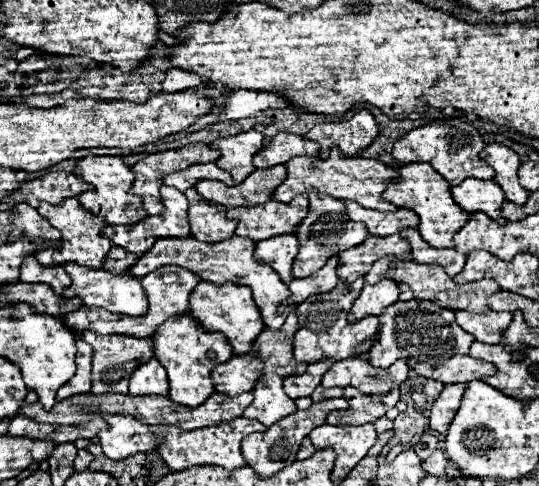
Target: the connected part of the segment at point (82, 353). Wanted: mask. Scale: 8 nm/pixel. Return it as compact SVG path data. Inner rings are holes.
M77 340L77 372L75 376L63 384L57 392L57 400L65 400L75 394L89 394L91 392L91 356L93 348L85 340Z

